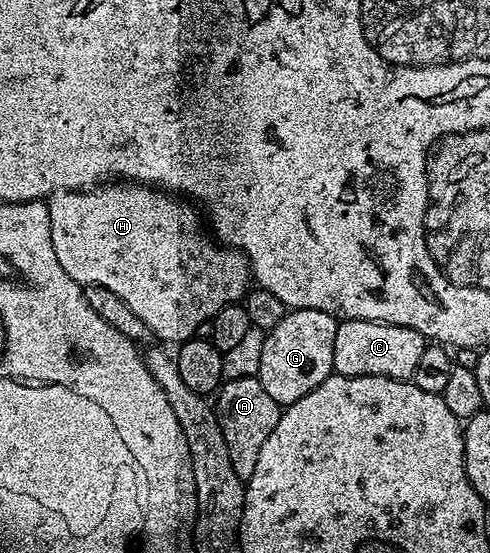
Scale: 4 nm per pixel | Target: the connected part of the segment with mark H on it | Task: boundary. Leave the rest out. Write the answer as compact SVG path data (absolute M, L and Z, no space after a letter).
M108 181L86 191L57 191L46 200L46 205L49 209L49 225L53 233L53 250L57 252L57 261L61 261L61 269L65 269L65 273L69 273L69 277L73 277L73 281L82 283L84 287L102 285L103 288L117 293L117 297L121 297L121 301L125 301L125 305L129 305L129 309L133 309L133 313L137 313L137 317L141 317L141 321L145 321L145 325L149 325L152 336L156 340L164 339L164 341L159 340L164 344L178 345L194 339L195 330L197 325L201 325L201 321L211 321L217 312L228 307L230 303L240 302L252 286L251 264L247 262L246 255L234 247L220 245L208 232L207 236L203 232L204 220L201 218L200 212L186 198L152 189L142 183Z

